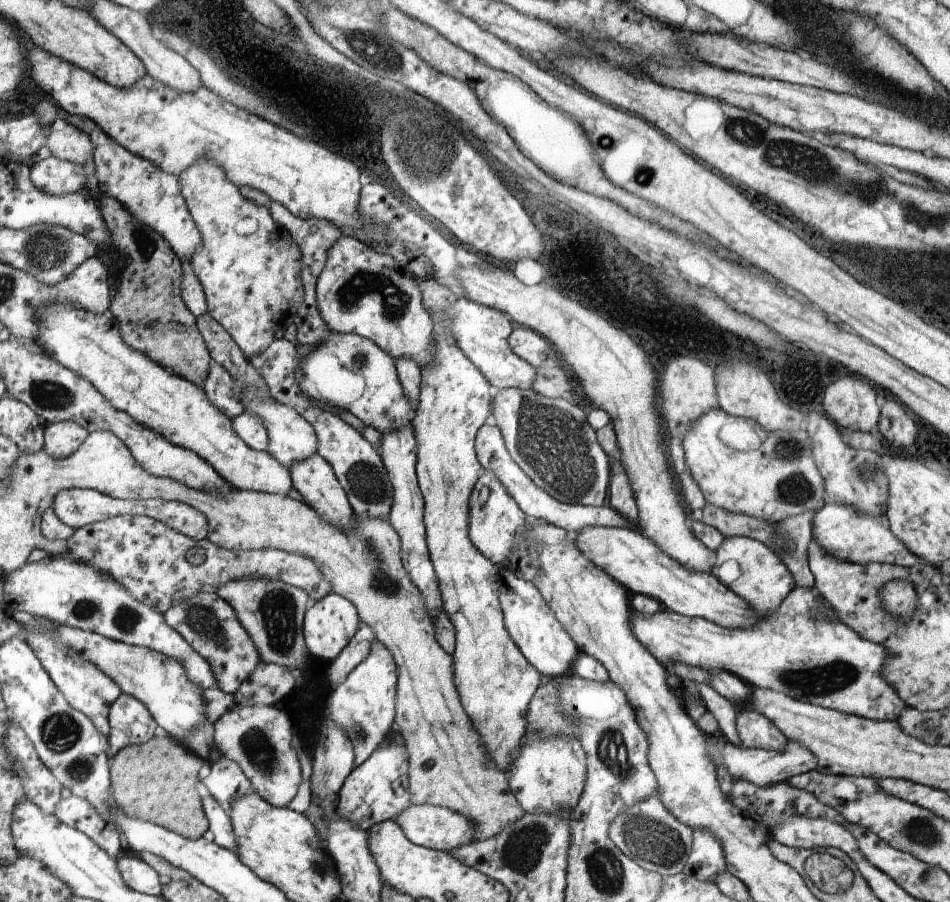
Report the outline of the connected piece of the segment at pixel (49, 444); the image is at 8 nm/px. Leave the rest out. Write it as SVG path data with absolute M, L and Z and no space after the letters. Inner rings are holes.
M56 421L42 430L42 451L53 460L73 454L89 434L86 428L73 421Z

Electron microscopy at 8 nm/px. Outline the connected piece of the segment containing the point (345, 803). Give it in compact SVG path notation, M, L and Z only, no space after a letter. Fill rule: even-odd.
M392 740L379 750L375 750L365 761L354 766L345 777L335 798L335 812L349 819L362 831L381 821L394 820L409 805L410 795L406 787L409 780L409 762L403 745Z

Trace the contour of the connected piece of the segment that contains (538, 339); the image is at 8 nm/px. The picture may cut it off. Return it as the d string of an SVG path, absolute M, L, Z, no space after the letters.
M521 325L519 328L513 328L509 333L508 345L513 354L534 367L541 365L547 356L546 350L548 349L549 352L549 348L552 349L545 337Z

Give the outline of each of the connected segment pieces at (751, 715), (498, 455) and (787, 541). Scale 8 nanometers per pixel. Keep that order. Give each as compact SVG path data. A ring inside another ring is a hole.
M737 709L734 723L743 747L776 751L786 743L777 727L757 711Z
M491 421L483 423L476 432L474 438L474 451L477 462L481 466L482 472L491 472L495 478L503 485L507 494L515 501L519 510L525 515L527 520L548 522L553 526L561 527L567 531L569 535L574 535L584 526L602 526L625 528L630 527L618 512L615 512L607 503L600 507L592 507L589 505L580 505L573 503L564 503L551 498L546 492L537 488L531 479L513 462L507 450L505 450L504 442L500 430Z
M812 512L789 515L774 523L774 538L780 543L776 555L787 567L794 586L814 588L814 576L808 567L808 544L811 540Z

